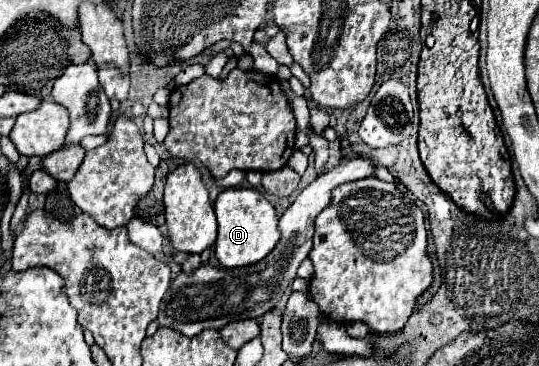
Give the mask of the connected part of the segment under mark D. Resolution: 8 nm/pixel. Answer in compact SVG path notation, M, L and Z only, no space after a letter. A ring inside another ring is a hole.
M228 188L224 190L216 204L218 218L218 238L216 238L216 258L224 268L250 266L266 258L280 240L278 216L274 206L256 188Z

